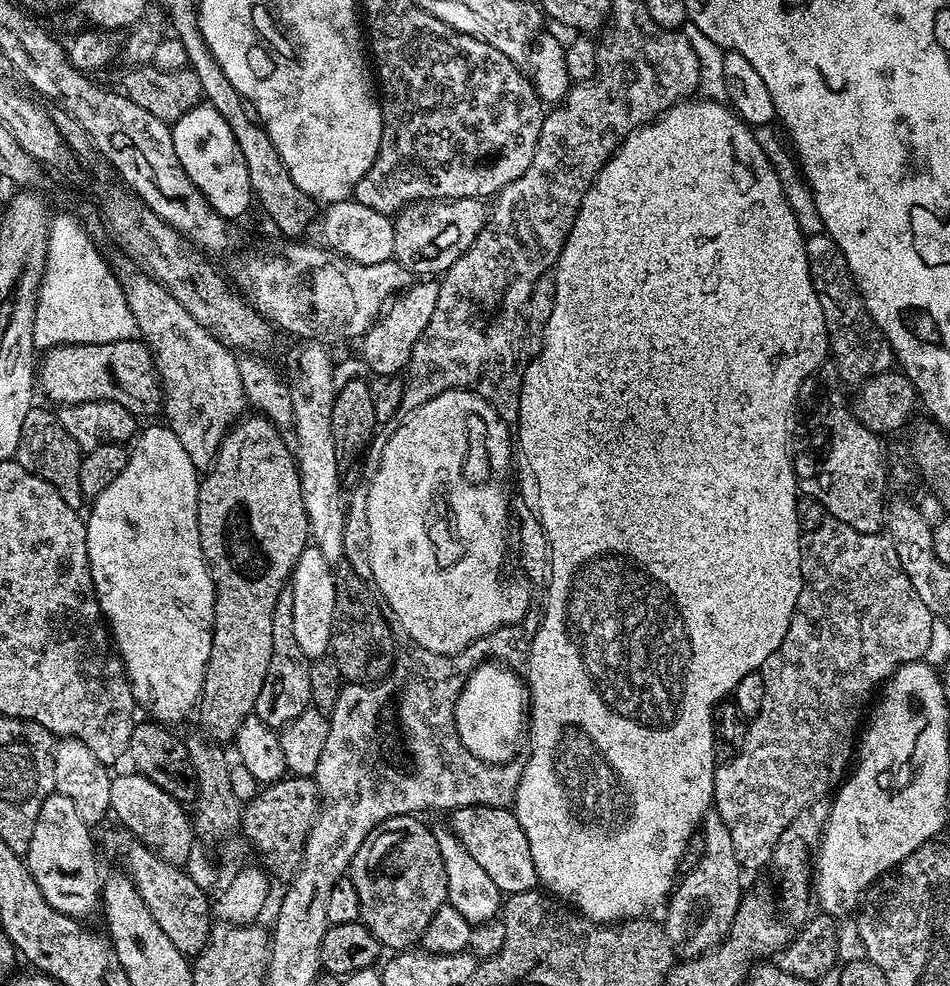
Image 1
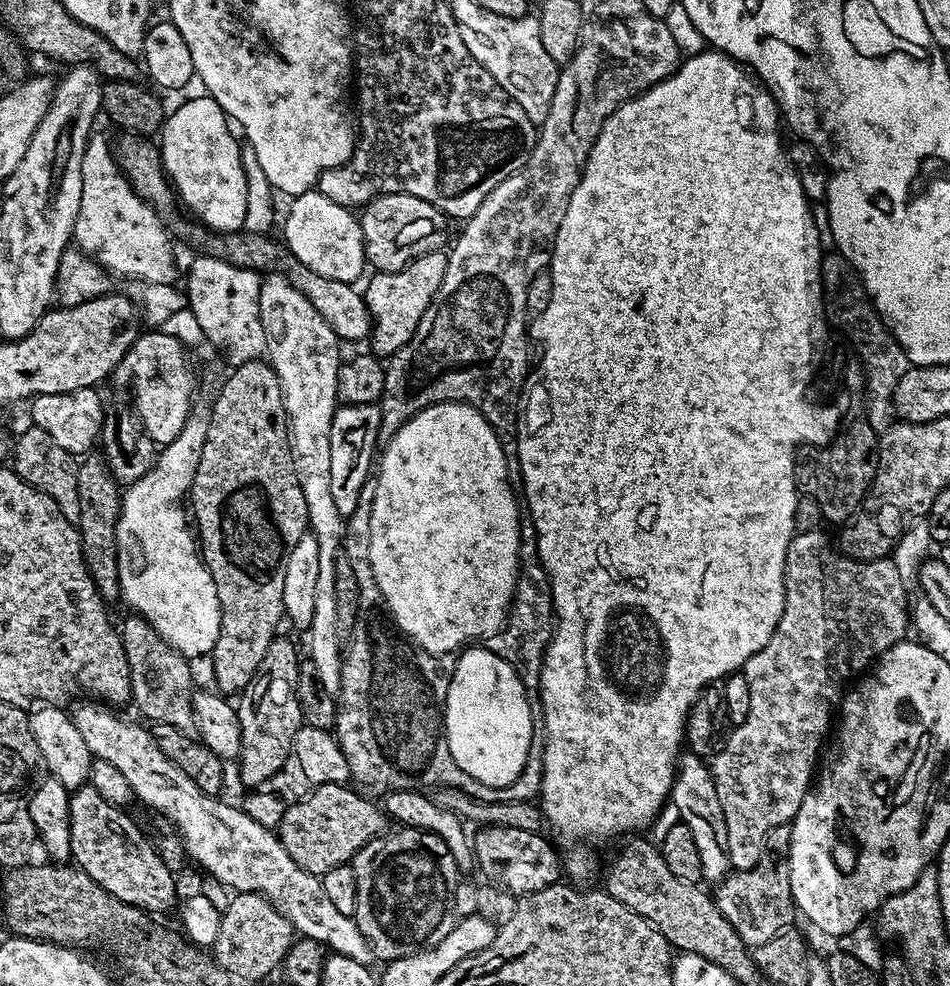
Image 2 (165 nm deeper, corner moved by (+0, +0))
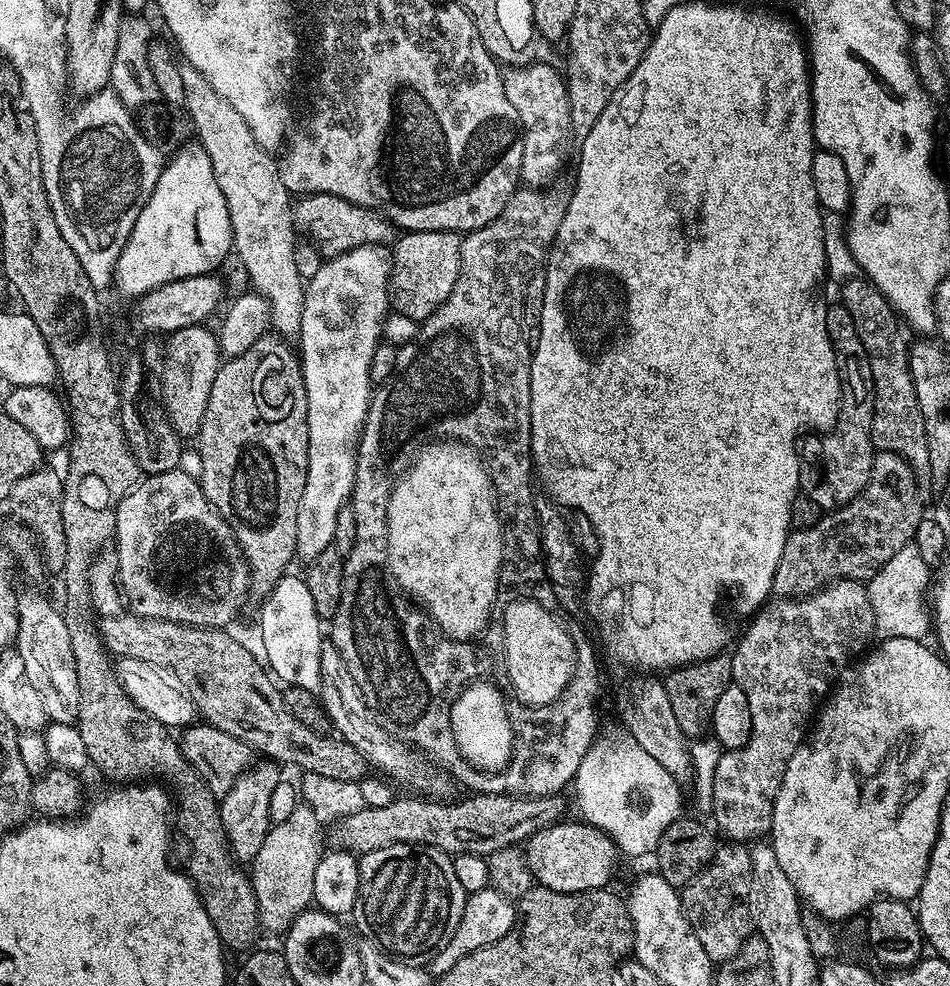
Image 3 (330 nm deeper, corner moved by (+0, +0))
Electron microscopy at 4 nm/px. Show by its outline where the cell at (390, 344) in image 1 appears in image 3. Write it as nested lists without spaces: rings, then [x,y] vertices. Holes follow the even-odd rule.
[[[405,231],[390,252],[388,290],[391,307],[417,322],[434,314],[434,310],[446,302],[450,290],[454,290],[454,282],[458,282],[461,243],[461,237],[454,232]]]

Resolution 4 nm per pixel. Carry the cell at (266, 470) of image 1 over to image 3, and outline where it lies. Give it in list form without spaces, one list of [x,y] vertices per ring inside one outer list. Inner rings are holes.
[[[265,334],[246,354],[225,359],[220,365],[218,374],[214,378],[214,386],[210,386],[210,402],[206,402],[206,414],[200,423],[198,433],[198,451],[200,454],[200,466],[198,479],[204,488],[204,493],[214,510],[230,526],[234,538],[240,543],[240,555],[248,566],[250,584],[253,589],[268,594],[289,571],[288,563],[293,563],[296,554],[296,539],[298,538],[298,502],[302,502],[302,490],[306,486],[306,474],[308,473],[308,399],[306,398],[306,386],[304,385],[304,373],[301,361],[297,353],[292,352],[284,344],[285,341],[276,334]]]

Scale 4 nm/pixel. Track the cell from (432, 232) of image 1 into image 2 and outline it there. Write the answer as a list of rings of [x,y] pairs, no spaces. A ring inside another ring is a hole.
[[[391,192],[374,197],[369,204],[363,205],[358,217],[364,235],[367,263],[376,272],[397,272],[414,258],[439,252],[445,247],[444,243],[449,243],[449,217],[430,202],[414,198],[405,192]]]

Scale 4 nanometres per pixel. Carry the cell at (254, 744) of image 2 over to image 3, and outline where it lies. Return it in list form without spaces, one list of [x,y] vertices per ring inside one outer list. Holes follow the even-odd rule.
[[[260,758],[249,766],[234,782],[230,794],[220,800],[220,817],[226,830],[228,844],[232,854],[241,862],[250,862],[262,850],[262,842],[266,842],[266,834],[273,823],[271,818],[271,800],[275,787],[282,780],[281,765],[271,758]]]

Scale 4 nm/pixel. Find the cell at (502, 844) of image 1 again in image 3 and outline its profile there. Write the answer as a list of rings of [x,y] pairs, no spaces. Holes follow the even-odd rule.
[[[557,822],[548,828],[543,828],[528,837],[522,851],[526,866],[532,871],[532,879],[541,888],[549,888],[555,892],[585,892],[591,888],[608,888],[611,885],[612,871],[616,868],[618,849],[615,842],[600,828],[595,828],[585,822],[564,824]]]

